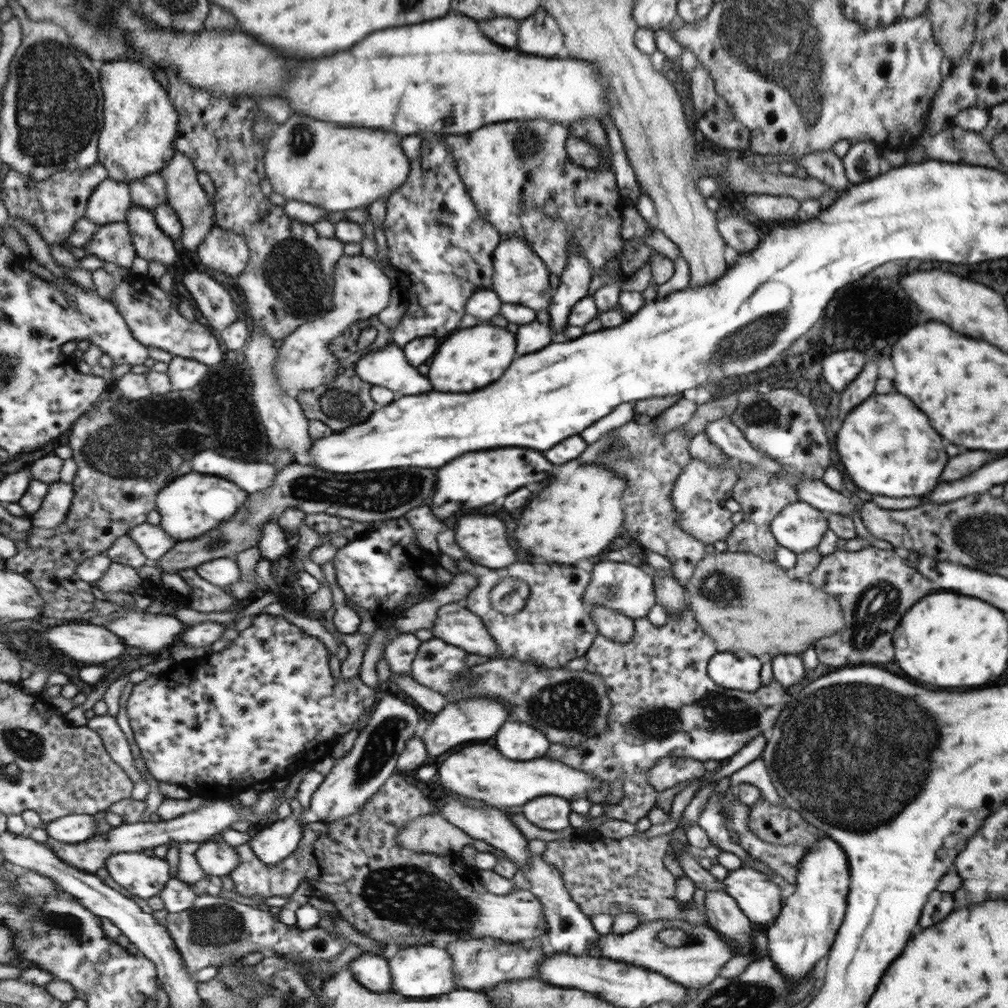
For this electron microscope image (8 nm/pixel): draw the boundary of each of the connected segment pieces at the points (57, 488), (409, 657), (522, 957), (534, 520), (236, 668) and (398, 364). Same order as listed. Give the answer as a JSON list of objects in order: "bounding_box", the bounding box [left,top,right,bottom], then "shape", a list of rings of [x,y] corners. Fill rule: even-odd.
[{"bounding_box":[33,481,76,530],"shape":[[[62,481],[51,484],[50,492],[38,513],[34,514],[33,526],[56,530],[62,528],[72,512],[76,486]]]},{"bounding_box":[383,633,420,676],"shape":[[[400,633],[385,645],[383,658],[388,662],[391,672],[410,676],[420,643],[415,633]]]},{"bounding_box":[444,937,552,991],"shape":[[[489,937],[482,938],[464,938],[462,940],[456,939],[444,945],[444,948],[453,957],[453,976],[457,980],[457,986],[460,989],[468,989],[472,991],[481,991],[482,989],[489,989],[494,985],[500,983],[510,983],[515,980],[526,979],[540,979],[537,968],[541,966],[543,958],[548,954],[548,950],[552,951],[545,946],[537,946],[536,948],[524,948],[523,946],[514,946],[508,941],[501,939],[490,940]]]},{"bounding_box":[514,466,626,564],"shape":[[[580,466],[570,478],[564,480],[554,480],[546,490],[532,500],[526,510],[522,512],[522,520],[518,528],[514,530],[514,538],[518,546],[532,554],[540,556],[546,562],[556,562],[556,564],[574,564],[582,558],[598,556],[602,550],[616,538],[616,530],[624,522],[624,512],[622,512],[622,492],[625,492],[626,481],[616,478],[610,470],[604,470],[600,466]]]},{"bounding_box":[128,613,376,802],"shape":[[[268,613],[258,614],[250,627],[240,633],[233,643],[220,653],[212,653],[208,656],[210,668],[198,668],[196,660],[180,662],[167,672],[150,677],[138,683],[128,700],[128,715],[135,733],[137,744],[140,746],[142,758],[148,765],[150,772],[158,781],[177,784],[186,788],[192,797],[200,797],[213,802],[224,798],[237,797],[240,792],[248,790],[252,784],[264,782],[268,778],[272,780],[284,780],[292,778],[304,768],[315,767],[325,759],[332,757],[334,745],[342,736],[348,734],[354,726],[354,722],[376,702],[376,692],[366,684],[358,684],[358,700],[350,700],[350,679],[341,679],[332,672],[332,655],[326,648],[326,644],[316,636],[307,634],[304,628],[290,622],[287,616],[272,615]]]},{"bounding_box":[357,343,432,396],"shape":[[[396,343],[386,348],[371,347],[357,363],[357,375],[373,386],[383,386],[404,396],[430,392],[432,386],[428,378],[410,366],[404,356],[404,348]]]}]

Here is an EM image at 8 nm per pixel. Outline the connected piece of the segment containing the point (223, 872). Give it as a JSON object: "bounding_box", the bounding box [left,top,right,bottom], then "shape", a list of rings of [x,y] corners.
{"bounding_box":[197,840,241,876],"shape":[[[224,840],[202,843],[197,857],[208,875],[228,876],[241,865],[238,849]]]}

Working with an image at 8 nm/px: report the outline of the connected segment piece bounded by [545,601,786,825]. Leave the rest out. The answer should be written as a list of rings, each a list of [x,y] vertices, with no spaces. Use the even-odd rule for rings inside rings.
[[[688,601],[683,612],[670,614],[664,626],[654,626],[647,617],[636,620],[635,633],[630,642],[614,642],[599,633],[586,655],[585,670],[601,676],[613,703],[612,712],[609,714],[609,728],[601,732],[601,735],[586,739],[579,747],[565,747],[563,744],[553,743],[545,756],[591,774],[601,785],[588,792],[587,800],[592,804],[600,804],[603,814],[609,818],[625,820],[636,825],[656,806],[659,794],[654,785],[649,783],[649,770],[659,760],[665,756],[689,756],[703,763],[707,760],[724,763],[750,740],[770,731],[780,711],[785,707],[781,698],[786,693],[786,688],[774,677],[769,684],[762,685],[754,692],[732,690],[718,685],[708,673],[709,661],[715,655],[717,643],[698,624]],[[620,778],[624,778],[624,796],[617,804],[609,804],[606,799],[612,792],[610,784]]]

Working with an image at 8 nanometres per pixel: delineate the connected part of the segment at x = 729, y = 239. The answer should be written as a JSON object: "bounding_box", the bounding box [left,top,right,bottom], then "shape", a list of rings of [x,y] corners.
{"bounding_box":[717,215,761,253],"shape":[[[742,215],[727,216],[722,220],[718,220],[717,223],[726,244],[732,246],[739,253],[750,252],[761,243],[761,235],[754,225],[748,223]]]}

